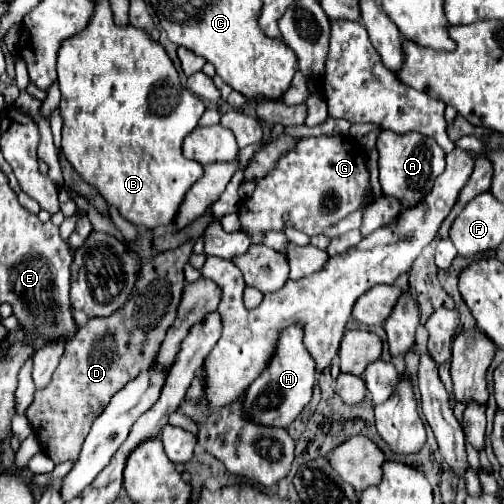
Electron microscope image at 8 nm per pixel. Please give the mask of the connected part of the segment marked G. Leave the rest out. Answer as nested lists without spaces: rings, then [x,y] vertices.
[[[307,137],[289,155],[283,155],[277,167],[257,183],[253,195],[239,205],[241,229],[249,233],[255,245],[261,243],[263,231],[279,231],[285,223],[313,237],[357,211],[367,189],[369,171],[365,167],[365,153],[351,137]]]

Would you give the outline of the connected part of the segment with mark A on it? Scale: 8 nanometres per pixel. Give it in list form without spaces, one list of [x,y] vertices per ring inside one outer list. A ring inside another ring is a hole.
[[[381,131],[377,137],[377,151],[379,151],[379,183],[385,195],[393,195],[401,201],[403,207],[409,207],[423,199],[437,175],[445,169],[445,153],[433,141],[433,137],[421,135],[417,131],[397,135],[393,131]]]

